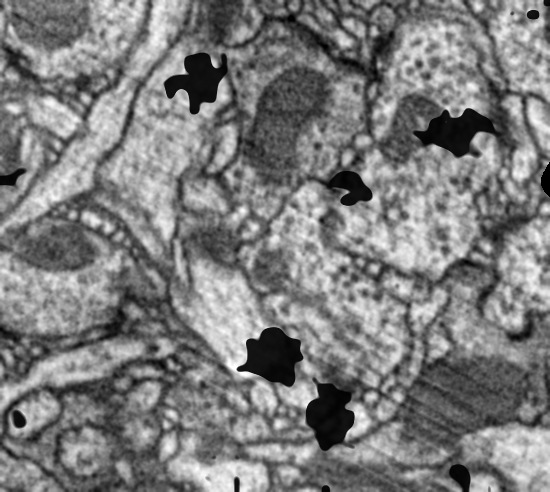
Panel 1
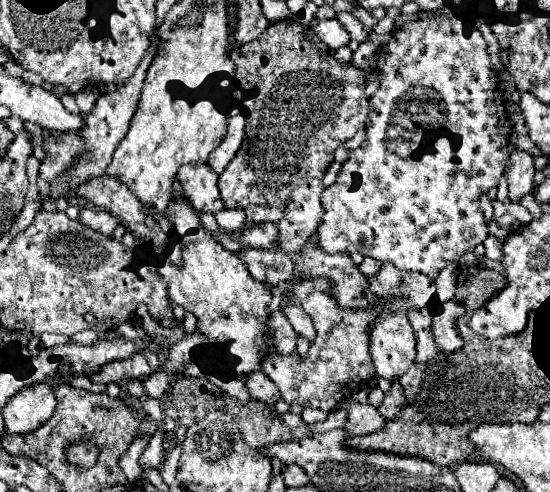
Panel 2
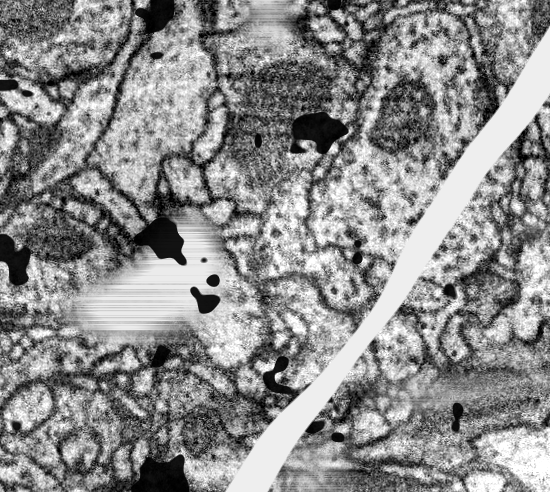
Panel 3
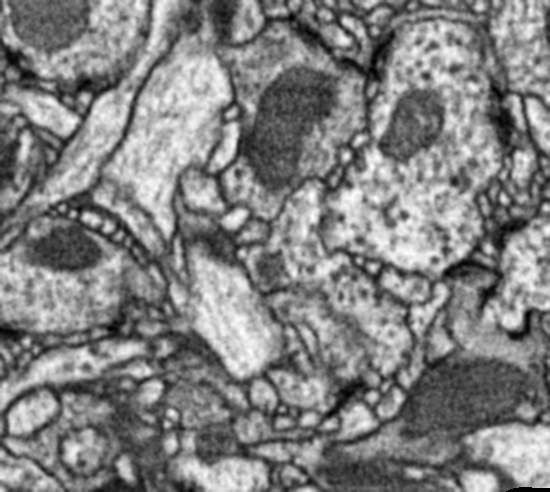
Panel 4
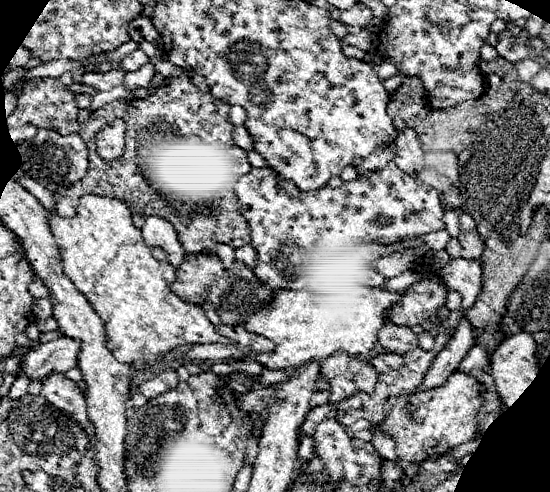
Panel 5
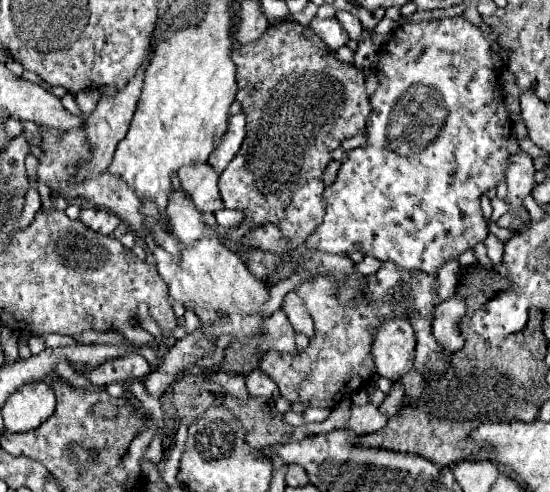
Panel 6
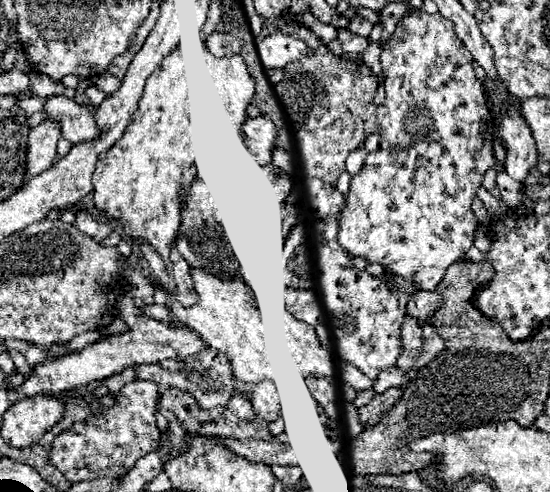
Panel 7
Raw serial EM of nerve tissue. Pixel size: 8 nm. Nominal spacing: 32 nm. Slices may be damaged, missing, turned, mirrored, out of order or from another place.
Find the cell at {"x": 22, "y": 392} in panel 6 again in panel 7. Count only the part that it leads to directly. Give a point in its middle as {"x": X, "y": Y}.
{"x": 29, "y": 418}

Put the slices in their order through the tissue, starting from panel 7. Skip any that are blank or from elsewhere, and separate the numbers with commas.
7, 5, 1, 4, 3, 2, 6

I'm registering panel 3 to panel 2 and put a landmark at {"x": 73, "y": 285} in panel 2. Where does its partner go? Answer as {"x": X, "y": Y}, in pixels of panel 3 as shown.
{"x": 58, "y": 275}

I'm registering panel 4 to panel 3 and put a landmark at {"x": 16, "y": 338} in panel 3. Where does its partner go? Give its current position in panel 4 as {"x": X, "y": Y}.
{"x": 26, "y": 344}

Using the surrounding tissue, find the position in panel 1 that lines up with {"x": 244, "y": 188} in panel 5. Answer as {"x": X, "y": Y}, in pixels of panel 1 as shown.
{"x": 307, "y": 189}

